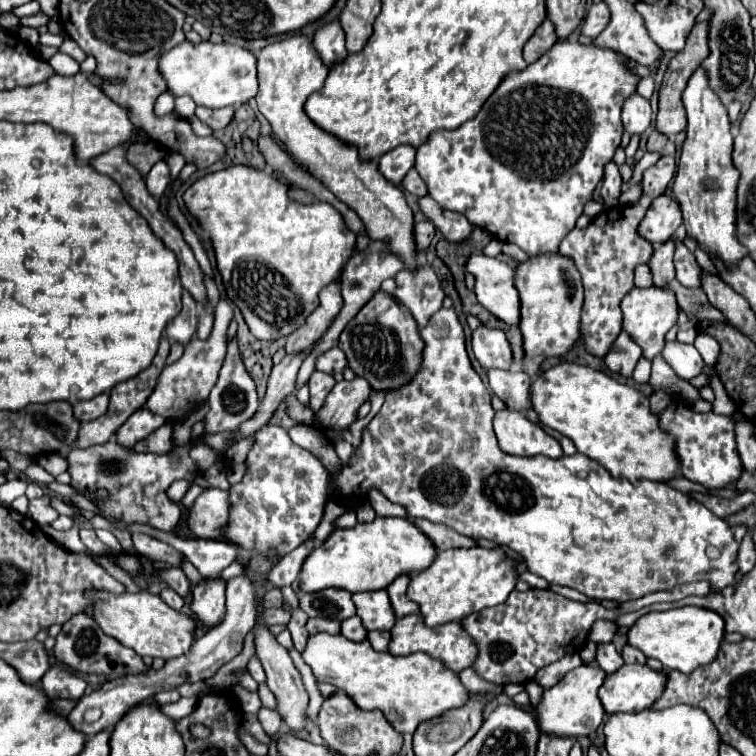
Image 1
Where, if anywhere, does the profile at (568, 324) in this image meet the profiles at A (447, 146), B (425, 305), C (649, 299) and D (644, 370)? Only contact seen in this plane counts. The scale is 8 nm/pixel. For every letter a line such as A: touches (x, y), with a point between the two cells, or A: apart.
A: touches (543, 253)
B: apart
C: apart
D: apart

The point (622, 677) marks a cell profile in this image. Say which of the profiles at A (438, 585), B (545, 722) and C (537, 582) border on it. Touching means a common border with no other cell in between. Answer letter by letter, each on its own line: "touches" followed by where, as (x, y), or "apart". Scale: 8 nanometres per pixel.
A: apart
B: touches (598, 696)
C: apart

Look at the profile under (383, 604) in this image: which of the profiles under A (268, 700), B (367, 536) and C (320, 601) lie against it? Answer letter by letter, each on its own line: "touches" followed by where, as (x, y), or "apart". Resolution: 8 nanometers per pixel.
A: apart
B: touches (369, 590)
C: touches (354, 604)

